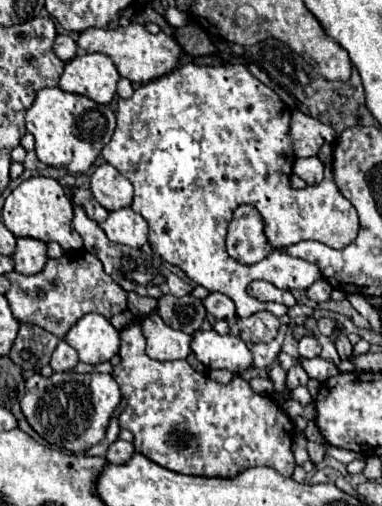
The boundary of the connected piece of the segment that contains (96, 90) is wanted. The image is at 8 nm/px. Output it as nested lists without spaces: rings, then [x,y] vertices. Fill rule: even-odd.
[[[100,52],[76,56],[66,62],[64,74],[60,78],[60,88],[66,92],[82,94],[98,104],[110,104],[116,94],[116,82],[120,74],[114,62]]]

